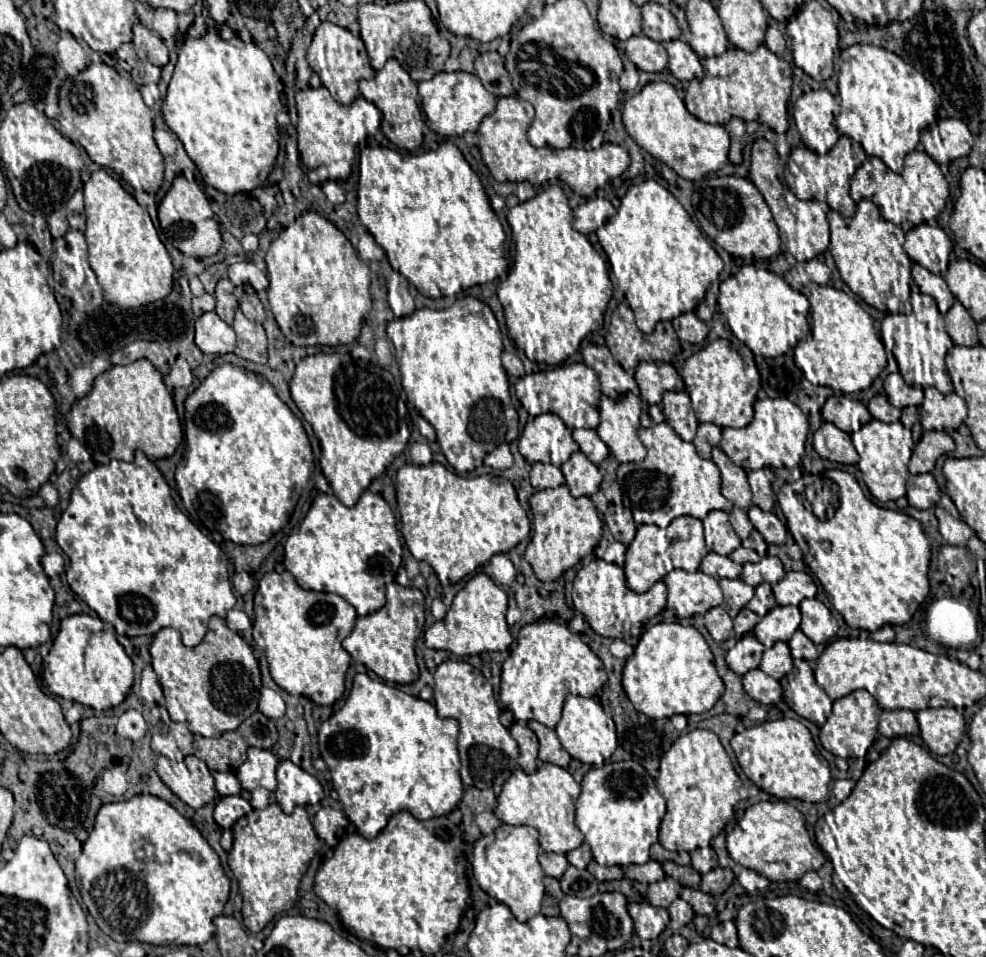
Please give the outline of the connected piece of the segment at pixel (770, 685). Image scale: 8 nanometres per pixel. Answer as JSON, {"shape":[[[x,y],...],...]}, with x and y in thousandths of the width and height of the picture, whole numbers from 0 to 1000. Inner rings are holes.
{"shape":[[[763,699],[753,707],[755,714],[755,722],[759,724],[759,728],[763,728],[765,732],[773,735],[773,737],[787,737],[793,732],[793,718],[787,710],[779,707],[775,701],[771,699]]]}

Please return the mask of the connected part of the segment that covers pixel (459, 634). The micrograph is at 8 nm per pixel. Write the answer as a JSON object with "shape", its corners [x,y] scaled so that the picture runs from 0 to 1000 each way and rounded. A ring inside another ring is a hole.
{"shape":[[[483,599],[460,624],[452,645],[448,649],[442,649],[432,659],[432,676],[450,678],[467,687],[487,684],[493,680],[515,680],[515,676],[519,674],[519,664],[513,651],[513,632],[513,620],[493,599]]]}

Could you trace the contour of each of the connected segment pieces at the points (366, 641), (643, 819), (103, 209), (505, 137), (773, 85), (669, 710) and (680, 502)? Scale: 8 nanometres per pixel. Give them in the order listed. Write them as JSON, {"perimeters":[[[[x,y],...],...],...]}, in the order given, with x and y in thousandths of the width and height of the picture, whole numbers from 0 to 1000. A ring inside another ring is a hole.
{"perimeters":[[[[396,609],[391,613],[391,632],[371,645],[363,645],[357,661],[347,670],[347,676],[359,691],[367,693],[389,712],[406,716],[420,714],[424,710],[420,674],[430,657],[430,631],[430,622],[424,615]]],[[[629,795],[629,797],[613,797],[606,804],[598,804],[590,814],[590,829],[584,837],[584,864],[592,870],[594,881],[600,887],[602,900],[609,904],[651,904],[659,898],[659,883],[667,879],[667,864],[671,852],[675,847],[675,839],[667,829],[663,814],[655,808],[655,804],[645,795]]],[[[105,177],[91,183],[89,191],[85,193],[85,208],[85,248],[89,252],[87,273],[99,300],[95,306],[103,306],[103,318],[110,315],[122,321],[144,321],[166,312],[174,304],[176,281],[150,220],[142,216],[138,208],[124,197],[122,189]]],[[[517,99],[505,103],[505,112],[499,120],[489,124],[485,135],[485,156],[489,160],[489,166],[493,175],[497,177],[499,185],[507,191],[519,189],[538,189],[540,193],[554,191],[558,187],[568,187],[580,195],[582,202],[590,206],[598,206],[604,197],[613,195],[617,189],[629,185],[637,172],[639,162],[633,154],[623,149],[611,149],[606,156],[594,158],[594,156],[560,156],[560,154],[542,154],[533,145],[533,137],[542,124],[542,112],[538,108]]],[[[771,47],[767,53],[757,55],[753,51],[740,49],[736,55],[728,57],[728,60],[720,60],[714,62],[714,76],[716,80],[712,84],[704,83],[696,91],[694,108],[702,120],[706,124],[712,124],[714,129],[728,129],[734,131],[738,129],[742,122],[748,122],[753,126],[769,126],[779,131],[783,137],[787,139],[795,139],[799,135],[799,101],[801,101],[801,93],[803,93],[803,70],[791,62],[789,57],[785,57],[783,53],[779,53],[775,47]]],[[[665,651],[651,661],[649,672],[643,678],[643,684],[633,695],[631,718],[637,730],[641,732],[641,737],[659,751],[673,751],[688,745],[692,747],[716,745],[724,739],[724,735],[734,724],[734,714],[726,703],[724,687],[718,672],[704,655],[694,655],[690,651]]],[[[677,442],[649,448],[647,457],[657,469],[655,480],[651,484],[631,484],[625,496],[625,505],[631,511],[633,530],[641,534],[645,549],[661,546],[667,551],[677,551],[682,542],[690,538],[714,542],[724,532],[736,536],[742,534],[742,526],[730,515],[730,490],[724,482],[712,480],[706,473],[706,467],[692,461]]]]}

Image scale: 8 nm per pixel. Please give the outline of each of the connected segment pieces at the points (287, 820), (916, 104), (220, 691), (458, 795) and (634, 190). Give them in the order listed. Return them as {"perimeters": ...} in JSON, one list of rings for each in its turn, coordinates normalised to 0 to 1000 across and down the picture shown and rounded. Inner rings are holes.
{"perimeters":[[[[282,839],[258,845],[235,864],[235,870],[237,883],[231,891],[231,906],[243,925],[246,967],[256,975],[264,975],[280,956],[298,948],[304,918],[327,881],[308,843],[300,843],[298,850],[290,852]]],[[[864,47],[852,57],[852,120],[846,131],[852,141],[870,147],[878,162],[895,166],[907,181],[913,181],[917,166],[933,147],[933,137],[949,131],[953,101],[945,87],[911,57],[888,47]]],[[[225,645],[213,647],[211,661],[201,676],[189,676],[183,661],[174,655],[162,657],[156,664],[152,684],[172,751],[191,755],[195,766],[205,770],[223,770],[227,764],[239,762],[262,741],[266,720],[262,691],[256,676],[241,661],[233,659]]],[[[371,703],[359,707],[359,718],[349,739],[327,755],[323,764],[323,781],[333,799],[337,820],[351,854],[371,877],[379,877],[391,864],[396,852],[404,847],[416,847],[422,856],[432,858],[458,850],[471,831],[471,820],[465,808],[465,753],[444,749],[438,735],[418,728],[389,712],[379,712]]],[[[653,189],[641,193],[637,202],[631,206],[627,223],[604,241],[606,252],[617,266],[619,281],[627,292],[627,300],[633,304],[639,323],[645,329],[645,340],[651,348],[661,348],[667,335],[684,333],[692,327],[704,325],[706,319],[714,312],[718,298],[727,294],[734,275],[712,241],[702,233],[700,225],[688,212],[688,208],[669,191]]]]}

